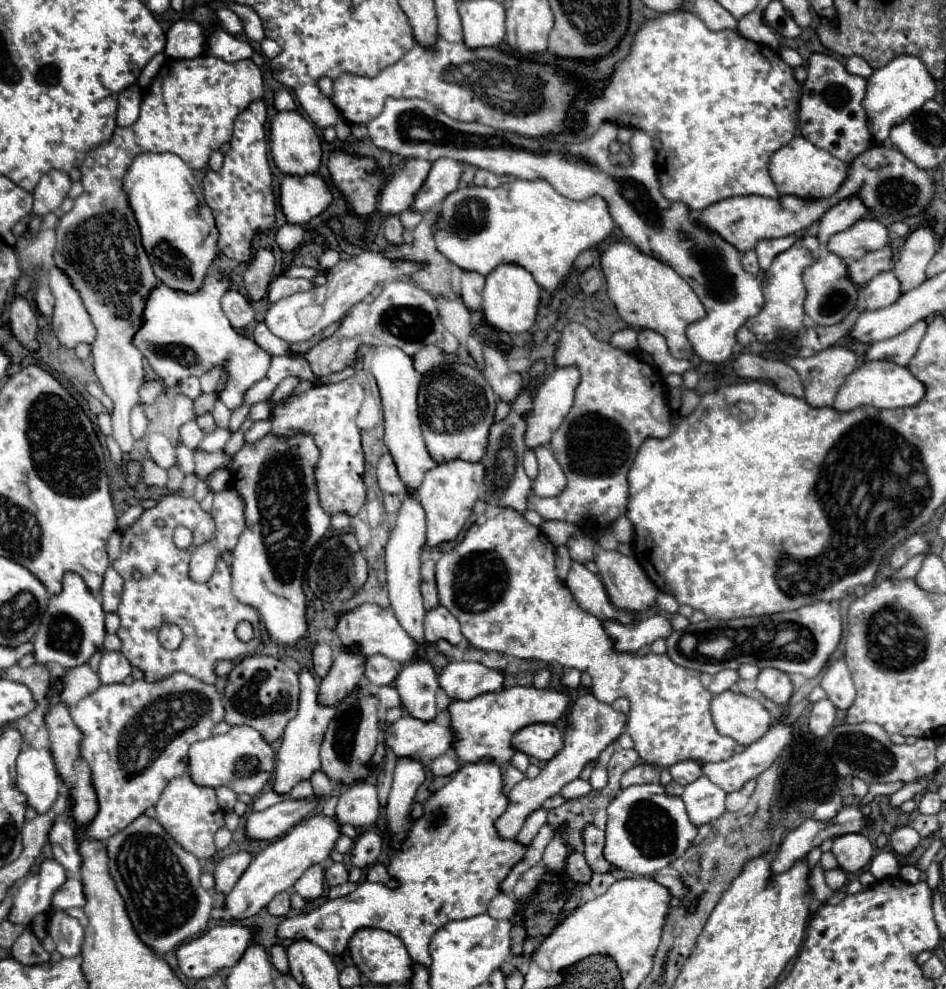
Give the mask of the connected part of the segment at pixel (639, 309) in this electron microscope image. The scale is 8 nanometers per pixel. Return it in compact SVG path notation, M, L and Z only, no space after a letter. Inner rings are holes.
M612 243L602 253L602 273L608 287L608 297L616 305L616 311L622 321L626 321L630 327L652 329L664 335L672 357L692 357L686 327L706 317L706 311L692 287L672 267L656 261L650 255L640 253L632 243Z

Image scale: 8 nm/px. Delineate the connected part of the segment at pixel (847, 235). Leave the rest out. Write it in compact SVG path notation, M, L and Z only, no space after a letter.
M860 219L850 229L830 237L828 251L836 253L842 261L860 259L868 251L882 249L888 243L888 229L874 219Z

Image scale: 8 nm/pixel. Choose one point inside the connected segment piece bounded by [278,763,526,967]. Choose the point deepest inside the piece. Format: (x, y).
(449, 868)

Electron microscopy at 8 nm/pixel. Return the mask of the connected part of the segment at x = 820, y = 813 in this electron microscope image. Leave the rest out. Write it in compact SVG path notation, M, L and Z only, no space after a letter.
M832 797L832 801L826 801L824 805L820 805L814 813L814 819L820 819L820 821L826 821L826 819L832 819L838 809L842 807L842 799L840 797Z

